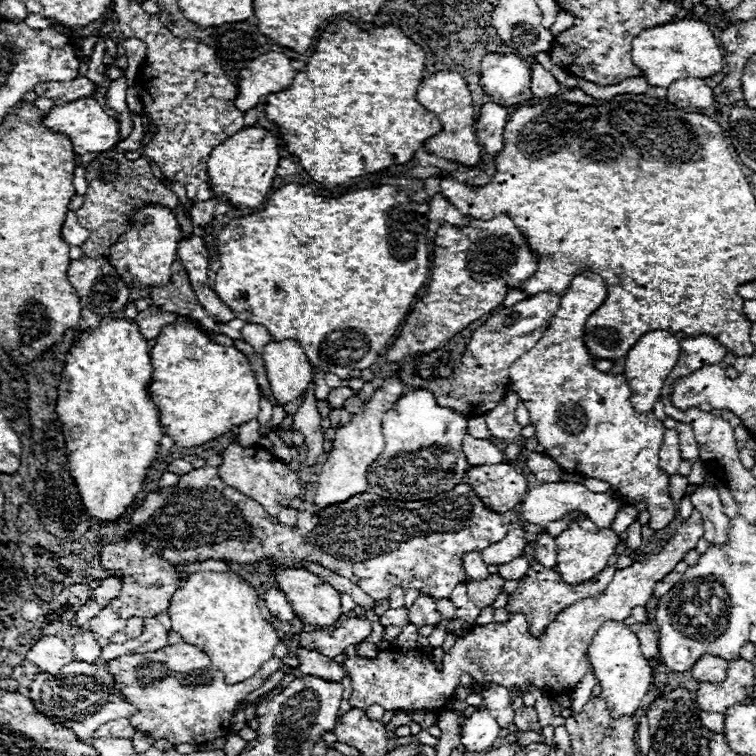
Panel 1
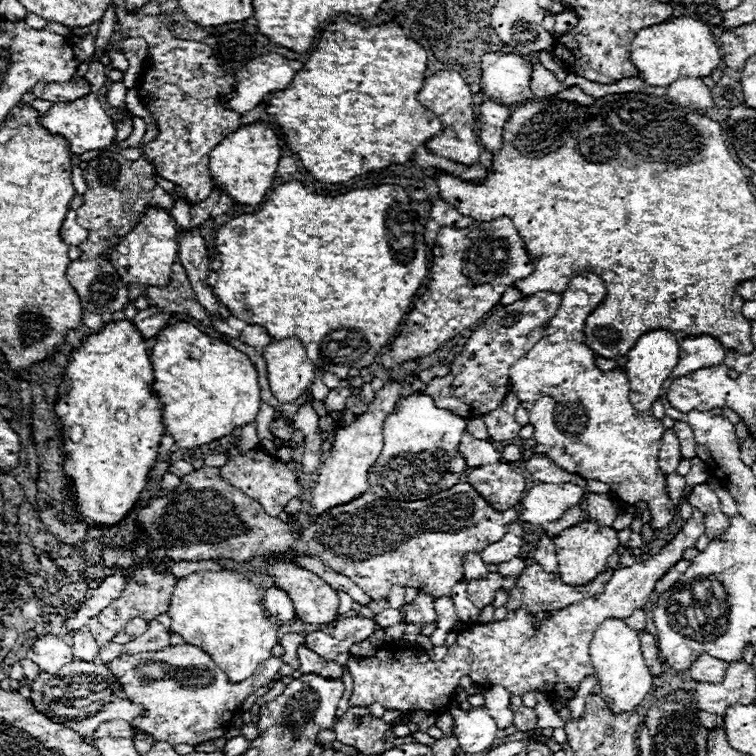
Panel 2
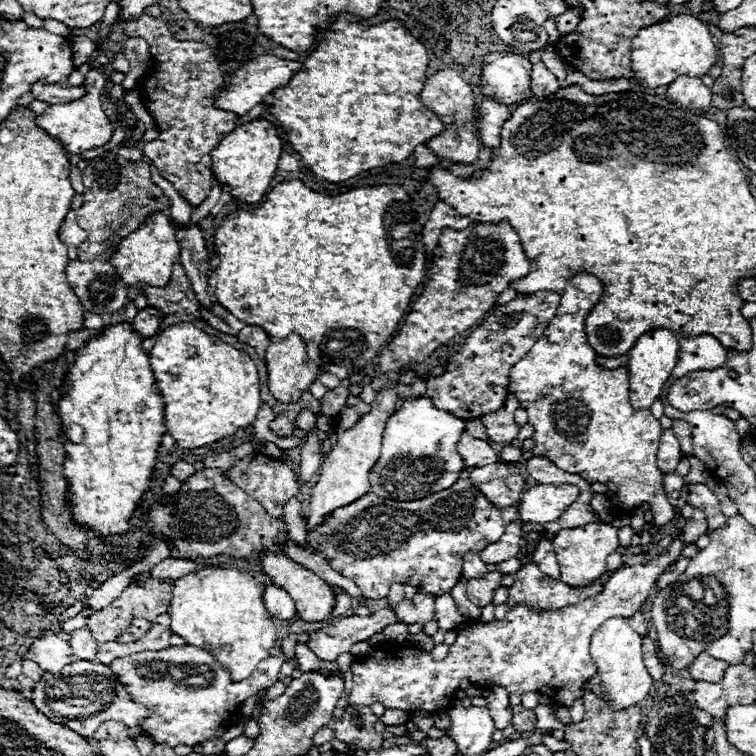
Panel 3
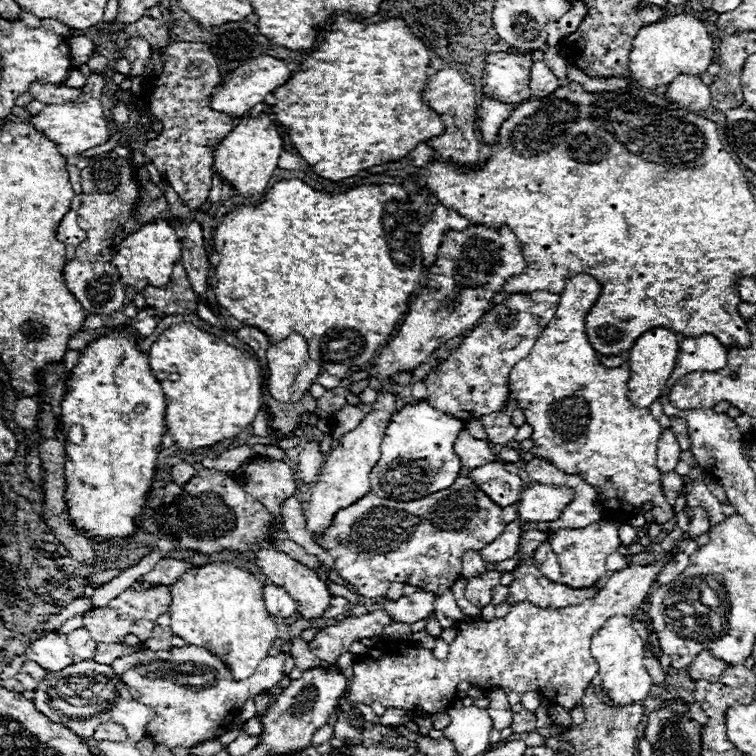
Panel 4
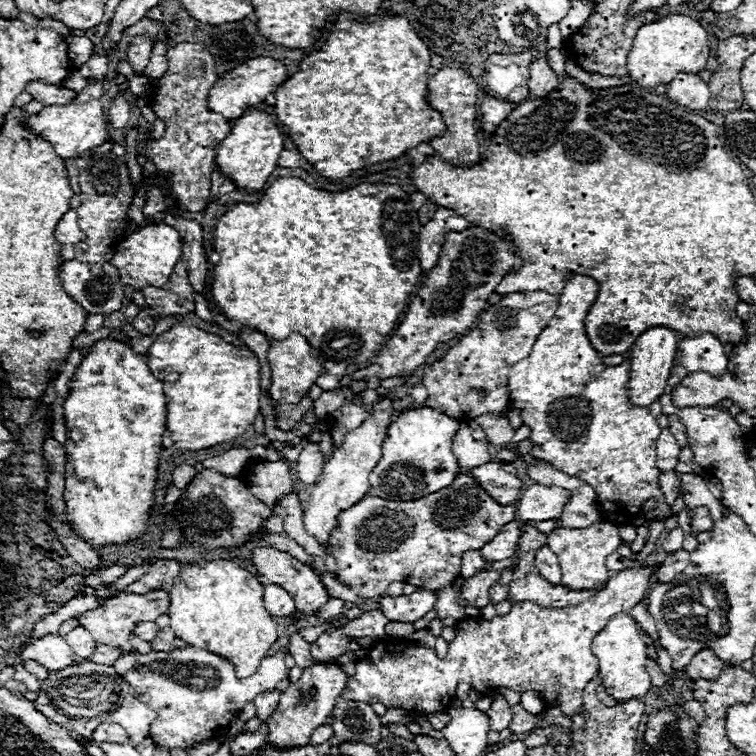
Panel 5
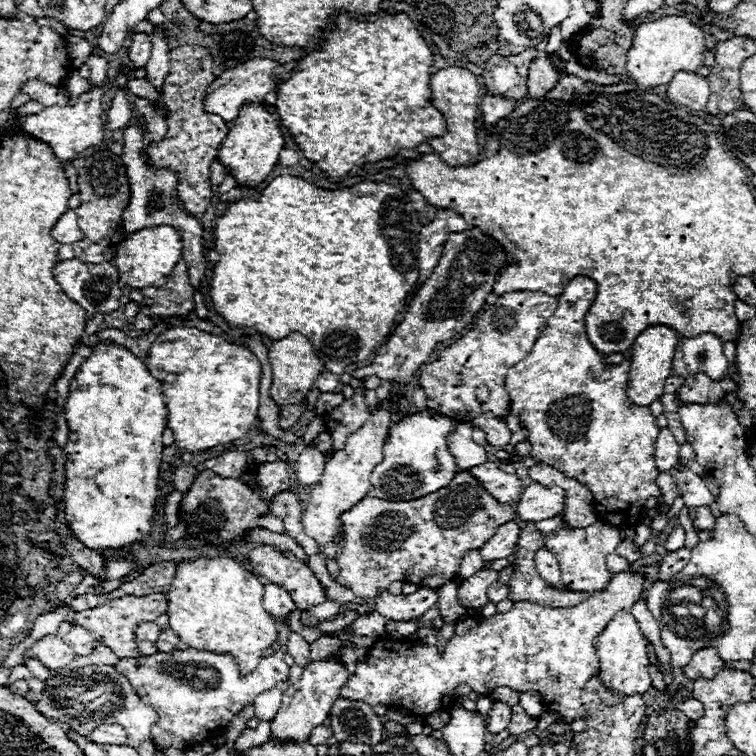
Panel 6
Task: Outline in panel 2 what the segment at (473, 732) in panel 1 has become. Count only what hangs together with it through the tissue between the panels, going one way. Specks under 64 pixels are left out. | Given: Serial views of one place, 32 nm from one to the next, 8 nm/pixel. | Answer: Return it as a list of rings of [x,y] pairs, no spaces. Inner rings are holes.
[[[460,708],[450,710],[454,712],[456,722],[454,734],[458,736],[458,744],[464,754],[486,752],[494,744],[498,726],[486,712],[486,708],[472,708],[470,712],[464,712]]]

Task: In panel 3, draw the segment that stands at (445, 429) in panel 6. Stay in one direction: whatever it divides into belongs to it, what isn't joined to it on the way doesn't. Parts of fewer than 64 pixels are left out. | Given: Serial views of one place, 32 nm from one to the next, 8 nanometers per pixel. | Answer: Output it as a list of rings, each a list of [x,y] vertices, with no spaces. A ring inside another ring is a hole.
[[[406,398],[402,406],[390,416],[384,430],[382,456],[370,470],[370,492],[380,498],[392,498],[400,502],[422,500],[430,494],[450,488],[458,482],[464,462],[456,450],[456,444],[466,428],[466,422],[446,410],[438,410],[430,398]],[[398,458],[422,458],[430,460],[398,460]]]

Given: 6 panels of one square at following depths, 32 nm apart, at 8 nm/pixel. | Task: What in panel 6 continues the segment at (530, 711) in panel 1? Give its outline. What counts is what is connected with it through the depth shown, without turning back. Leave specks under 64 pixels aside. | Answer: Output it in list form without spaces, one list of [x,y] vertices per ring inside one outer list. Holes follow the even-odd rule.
[[[518,704],[512,706],[512,720],[508,726],[510,736],[520,736],[520,734],[534,730],[534,728],[536,728],[536,720],[530,718],[522,706],[518,706]]]

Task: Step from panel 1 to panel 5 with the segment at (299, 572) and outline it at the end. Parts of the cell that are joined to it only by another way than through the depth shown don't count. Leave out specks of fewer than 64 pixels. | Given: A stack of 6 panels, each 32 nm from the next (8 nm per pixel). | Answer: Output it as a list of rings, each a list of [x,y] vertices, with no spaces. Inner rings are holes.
[[[256,548],[254,556],[252,556],[252,562],[266,580],[270,580],[278,586],[282,584],[282,588],[286,588],[286,592],[290,592],[290,596],[296,602],[296,610],[304,616],[314,616],[316,610],[330,600],[328,590],[322,584],[322,580],[318,578],[318,574],[312,568],[308,568],[306,564],[302,564],[296,558],[292,558],[290,554],[286,554],[286,552],[280,552],[280,550],[274,550],[274,548]]]

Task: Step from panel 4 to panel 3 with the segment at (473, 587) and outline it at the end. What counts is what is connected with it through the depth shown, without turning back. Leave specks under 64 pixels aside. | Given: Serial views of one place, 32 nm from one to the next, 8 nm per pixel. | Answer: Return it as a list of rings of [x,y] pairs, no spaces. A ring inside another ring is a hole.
[[[488,572],[484,578],[474,578],[468,580],[468,588],[466,588],[466,596],[474,606],[488,606],[492,602],[494,590],[502,586],[502,574],[500,572]]]

